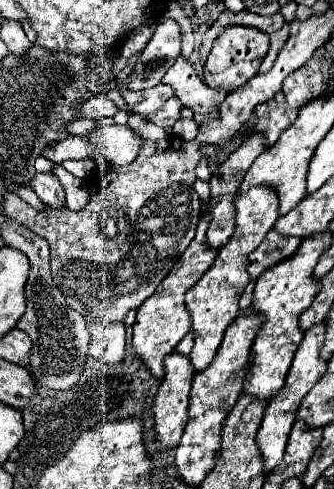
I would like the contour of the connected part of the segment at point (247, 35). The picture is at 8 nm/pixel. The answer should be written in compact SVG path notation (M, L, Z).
M238 26L226 28L222 36L214 42L214 48L208 56L208 62L204 68L204 82L212 88L220 88L226 92L232 92L244 86L258 72L268 52L268 46L270 46L270 40L268 40L268 34L264 32L258 32L254 28L238 28Z

